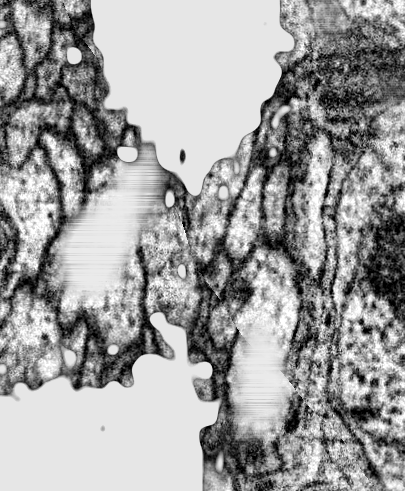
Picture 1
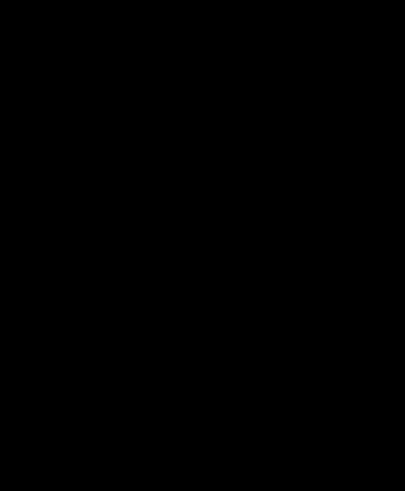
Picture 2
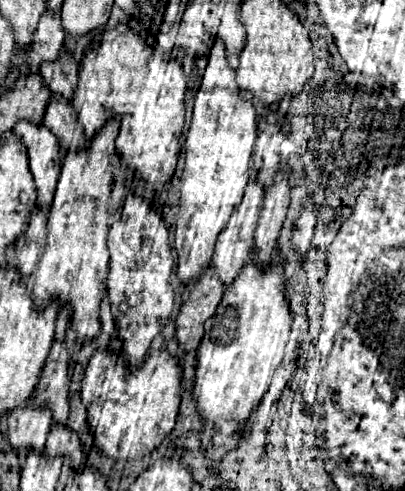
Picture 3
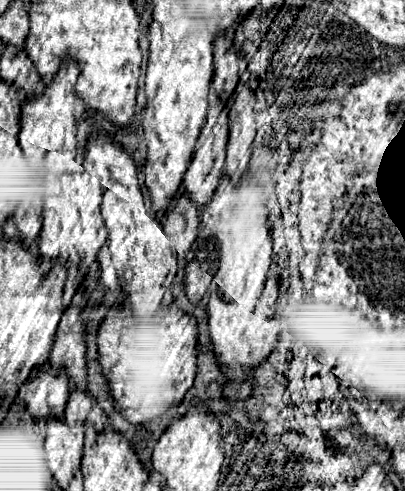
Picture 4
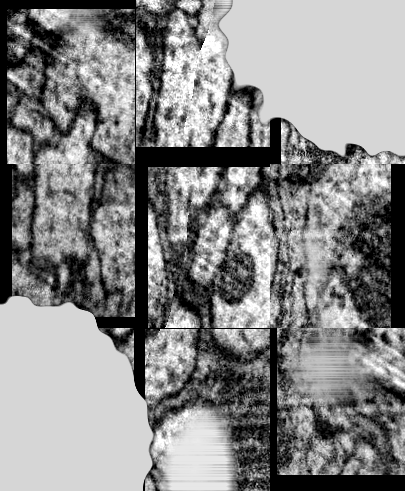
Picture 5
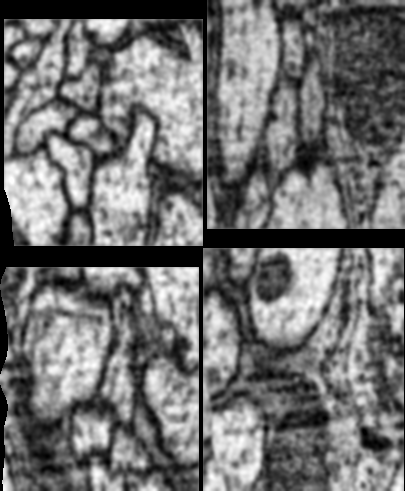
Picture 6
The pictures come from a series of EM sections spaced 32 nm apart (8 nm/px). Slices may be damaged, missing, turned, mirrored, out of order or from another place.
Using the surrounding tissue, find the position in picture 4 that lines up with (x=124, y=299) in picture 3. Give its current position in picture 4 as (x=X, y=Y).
(x=128, y=266)

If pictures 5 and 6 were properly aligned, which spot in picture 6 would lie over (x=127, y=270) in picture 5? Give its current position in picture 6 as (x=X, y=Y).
(x=180, y=308)

